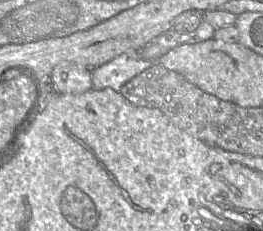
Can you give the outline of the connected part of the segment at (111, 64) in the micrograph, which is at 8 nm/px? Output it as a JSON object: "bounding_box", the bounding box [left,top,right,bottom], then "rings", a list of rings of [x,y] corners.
{"bounding_box":[91,51,152,91],"rings":[[[139,51],[123,53],[91,71],[93,88],[101,90],[109,87],[120,91],[125,83],[149,68],[152,63],[144,60]]]}

